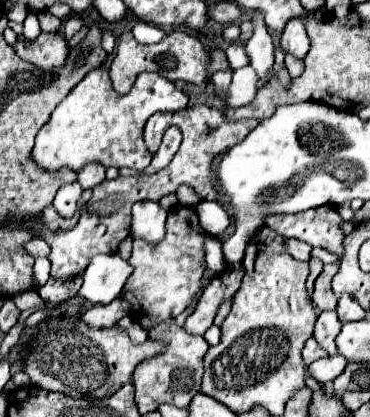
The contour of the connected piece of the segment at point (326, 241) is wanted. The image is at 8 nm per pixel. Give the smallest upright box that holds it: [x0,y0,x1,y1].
[265,206,343,258]

